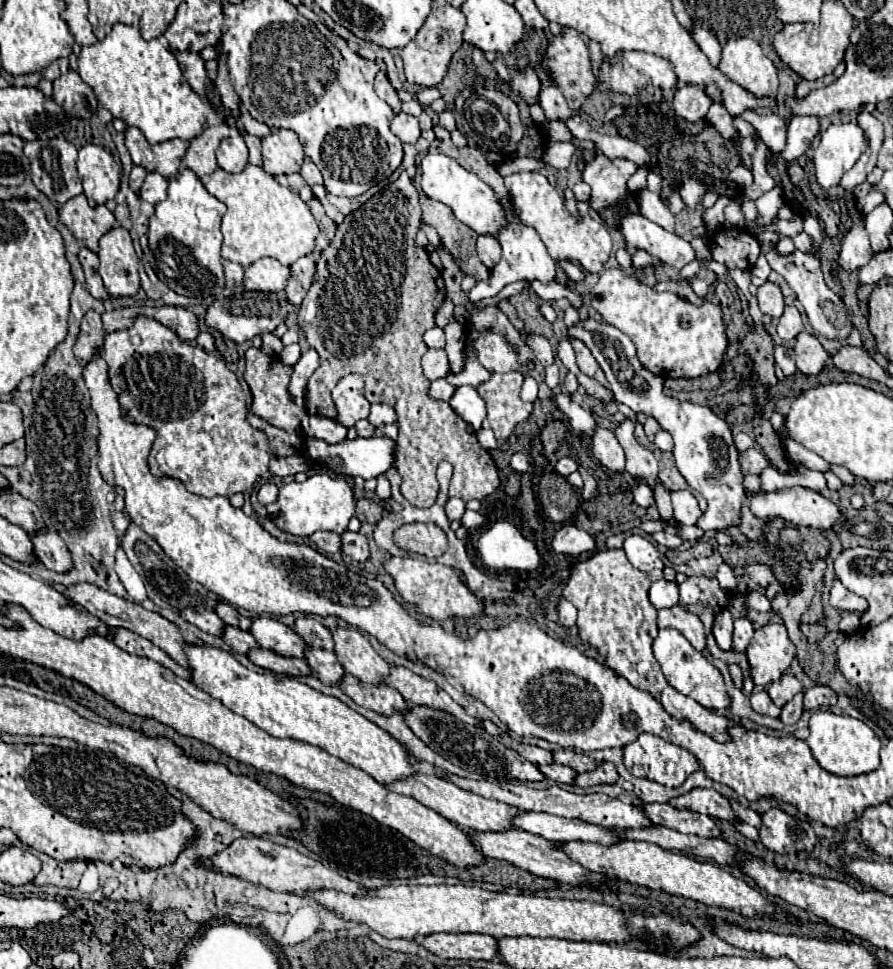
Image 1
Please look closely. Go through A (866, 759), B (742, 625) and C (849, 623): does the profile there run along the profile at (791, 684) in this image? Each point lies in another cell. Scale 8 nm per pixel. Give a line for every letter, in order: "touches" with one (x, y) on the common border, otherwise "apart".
A: apart
B: apart
C: apart

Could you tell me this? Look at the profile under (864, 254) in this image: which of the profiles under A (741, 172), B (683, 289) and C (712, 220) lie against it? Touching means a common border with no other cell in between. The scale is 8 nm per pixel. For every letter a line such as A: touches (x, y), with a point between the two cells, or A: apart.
A: apart
B: apart
C: apart

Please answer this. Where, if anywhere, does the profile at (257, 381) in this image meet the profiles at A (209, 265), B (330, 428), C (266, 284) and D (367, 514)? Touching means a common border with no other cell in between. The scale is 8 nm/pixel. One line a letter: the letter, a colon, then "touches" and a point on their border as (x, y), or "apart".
A: apart
B: touches (303, 423)
C: apart
D: apart

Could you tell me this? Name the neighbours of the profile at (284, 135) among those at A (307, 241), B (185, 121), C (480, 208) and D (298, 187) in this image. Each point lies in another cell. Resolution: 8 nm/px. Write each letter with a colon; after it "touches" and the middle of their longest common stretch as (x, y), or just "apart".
A: touches (267, 172)
B: apart
C: apart
D: touches (286, 173)

